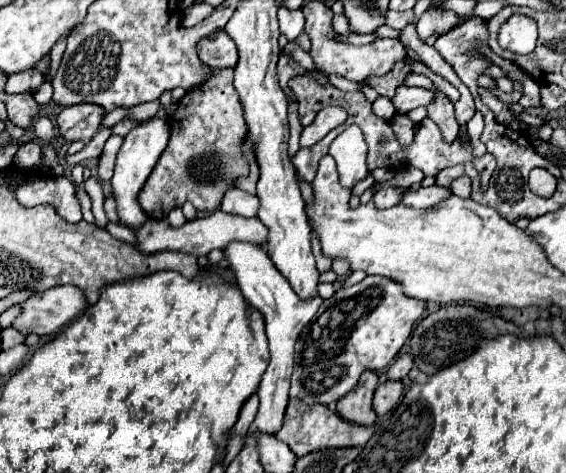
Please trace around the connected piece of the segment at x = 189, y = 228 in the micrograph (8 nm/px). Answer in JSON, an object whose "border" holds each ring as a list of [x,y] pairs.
{"border":[[[215,210],[209,216],[201,216],[197,220],[185,222],[181,228],[169,226],[167,220],[149,218],[141,228],[135,230],[135,238],[137,238],[137,248],[145,254],[153,254],[153,252],[161,252],[161,250],[179,250],[179,252],[185,252],[191,256],[207,256],[213,248],[223,250],[231,240],[241,240],[241,242],[251,242],[251,244],[263,246],[267,242],[267,228],[263,226],[263,222],[257,216],[245,218],[245,216],[225,214],[221,210]]]}

